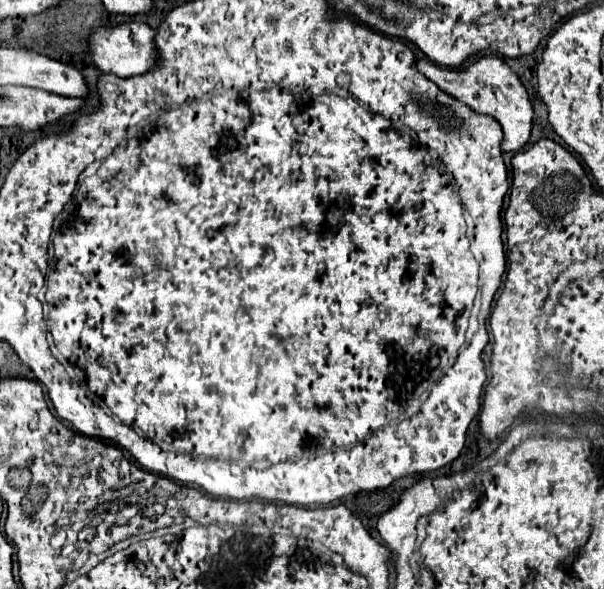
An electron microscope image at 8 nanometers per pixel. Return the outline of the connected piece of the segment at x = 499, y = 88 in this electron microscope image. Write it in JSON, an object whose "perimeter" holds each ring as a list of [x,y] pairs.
{"perimeter":[[[484,56],[476,64],[464,68],[464,70],[440,66],[440,64],[434,64],[424,58],[424,60],[418,60],[418,68],[424,76],[428,76],[434,84],[438,84],[444,92],[448,92],[450,96],[468,104],[472,110],[476,110],[480,114],[494,116],[504,130],[504,140],[502,140],[504,152],[518,152],[526,146],[530,132],[532,132],[534,108],[528,100],[526,88],[518,80],[518,76],[500,58]]]}

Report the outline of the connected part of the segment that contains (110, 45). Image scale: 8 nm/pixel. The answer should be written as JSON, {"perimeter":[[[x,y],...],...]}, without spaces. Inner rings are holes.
{"perimeter":[[[130,22],[118,28],[98,28],[90,34],[92,60],[104,74],[116,74],[120,78],[150,72],[156,66],[154,36],[154,30],[144,22]]]}

